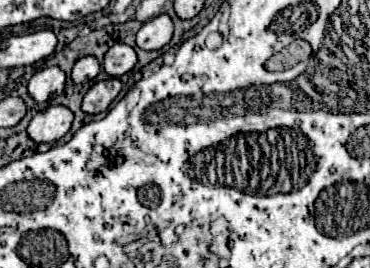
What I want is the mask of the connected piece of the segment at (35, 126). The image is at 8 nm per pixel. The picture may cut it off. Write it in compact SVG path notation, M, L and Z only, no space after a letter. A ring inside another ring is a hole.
M48 106L38 112L28 124L28 136L34 142L56 142L60 140L72 126L74 114L66 106Z

